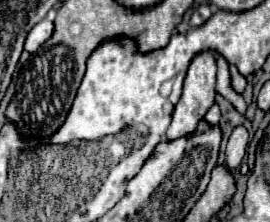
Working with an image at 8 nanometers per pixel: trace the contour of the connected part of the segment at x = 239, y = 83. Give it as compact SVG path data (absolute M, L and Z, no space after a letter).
M230 65L230 79L232 79L232 81L230 81L230 83L232 83L232 89L242 95L242 91L244 91L244 87L246 87L246 79L238 73L238 69L236 69L234 65Z

